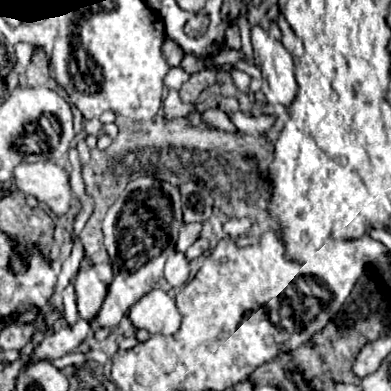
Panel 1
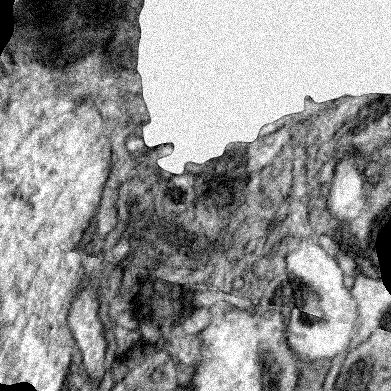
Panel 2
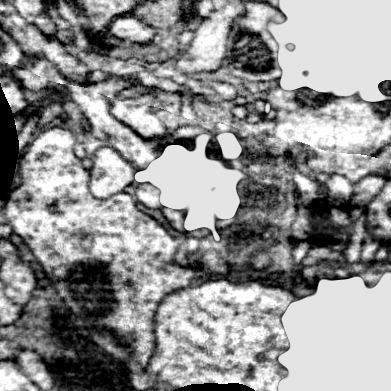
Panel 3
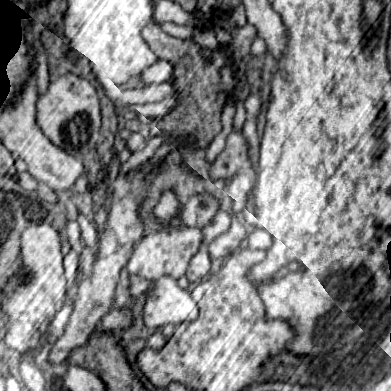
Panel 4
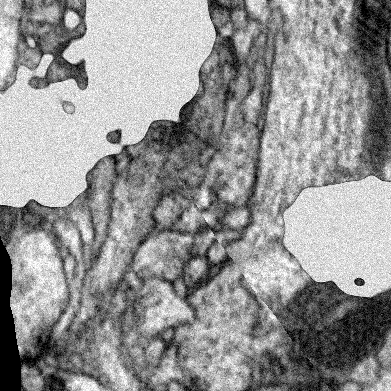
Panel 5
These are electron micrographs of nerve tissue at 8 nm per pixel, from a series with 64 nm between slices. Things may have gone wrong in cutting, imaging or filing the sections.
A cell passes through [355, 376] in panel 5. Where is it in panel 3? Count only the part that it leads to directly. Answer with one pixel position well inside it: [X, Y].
[30, 365]

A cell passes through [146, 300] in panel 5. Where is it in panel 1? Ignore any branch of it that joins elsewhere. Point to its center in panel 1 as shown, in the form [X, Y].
[157, 313]

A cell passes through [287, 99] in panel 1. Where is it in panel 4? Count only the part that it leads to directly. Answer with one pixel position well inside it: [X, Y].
[260, 14]

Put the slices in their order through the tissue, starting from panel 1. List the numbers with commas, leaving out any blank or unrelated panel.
1, 3, 2, 4, 5

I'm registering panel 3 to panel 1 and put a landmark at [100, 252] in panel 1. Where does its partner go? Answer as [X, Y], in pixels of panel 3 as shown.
[169, 119]

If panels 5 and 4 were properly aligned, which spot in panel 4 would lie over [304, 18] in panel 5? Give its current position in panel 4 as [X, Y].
[304, 23]

